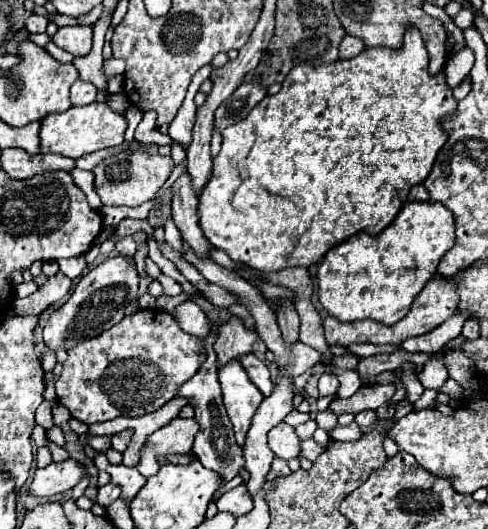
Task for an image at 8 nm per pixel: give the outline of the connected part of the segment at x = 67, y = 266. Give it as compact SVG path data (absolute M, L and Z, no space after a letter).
M78 255L78 257L72 257L72 259L58 259L58 265L60 265L60 271L64 275L68 275L70 279L80 277L84 273L84 269L88 267L84 255Z

